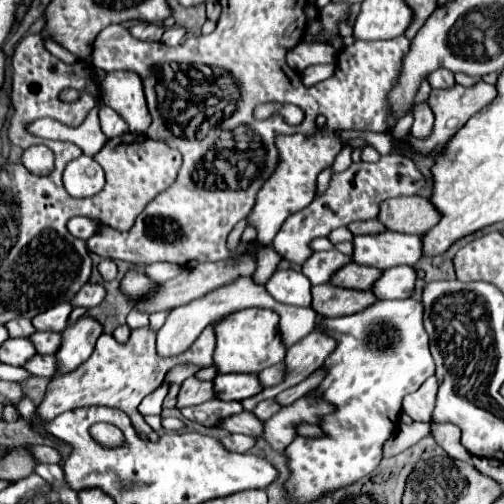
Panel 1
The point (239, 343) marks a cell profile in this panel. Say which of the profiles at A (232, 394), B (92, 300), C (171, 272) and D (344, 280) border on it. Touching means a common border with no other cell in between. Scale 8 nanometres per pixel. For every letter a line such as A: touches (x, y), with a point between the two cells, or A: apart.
A: touches (237, 372)
B: apart
C: apart
D: apart

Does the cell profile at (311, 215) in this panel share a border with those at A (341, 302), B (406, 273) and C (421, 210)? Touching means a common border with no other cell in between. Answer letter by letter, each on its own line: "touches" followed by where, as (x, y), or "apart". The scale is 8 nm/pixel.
A: apart
B: apart
C: touches (392, 197)

